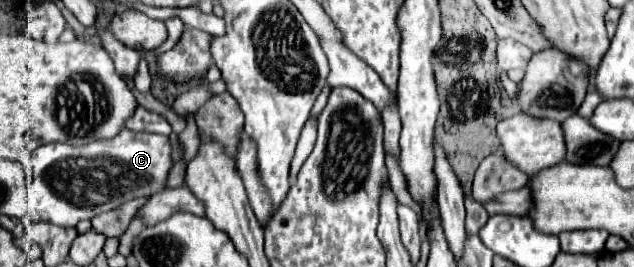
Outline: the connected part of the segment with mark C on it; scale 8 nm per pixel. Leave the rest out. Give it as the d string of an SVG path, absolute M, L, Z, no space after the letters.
M121 130L117 136L105 142L93 140L93 144L83 146L65 142L43 144L33 152L33 220L73 228L81 220L91 220L101 212L115 210L133 198L161 192L165 188L169 170L171 144L169 138L161 134Z

